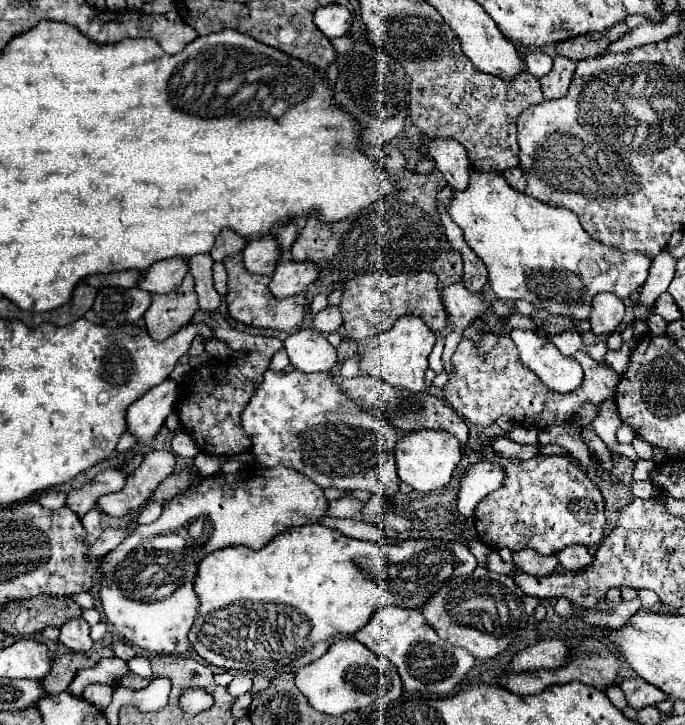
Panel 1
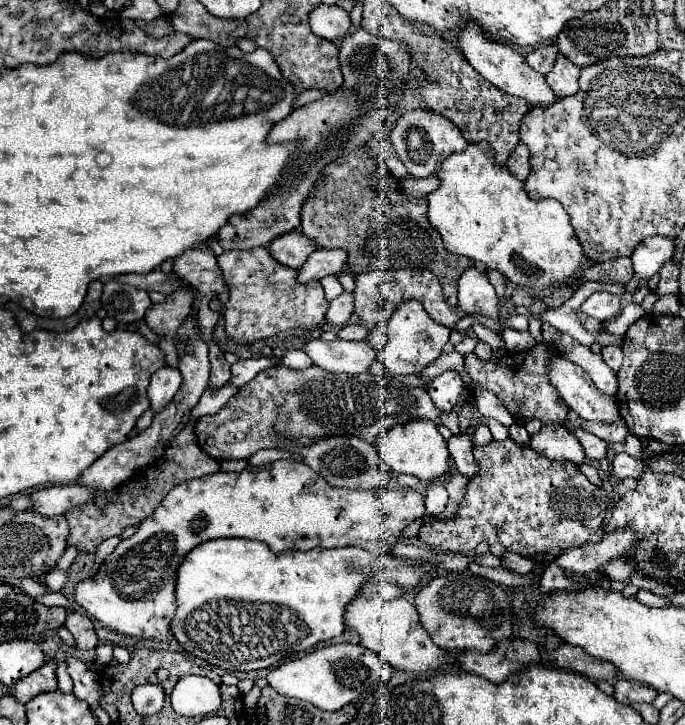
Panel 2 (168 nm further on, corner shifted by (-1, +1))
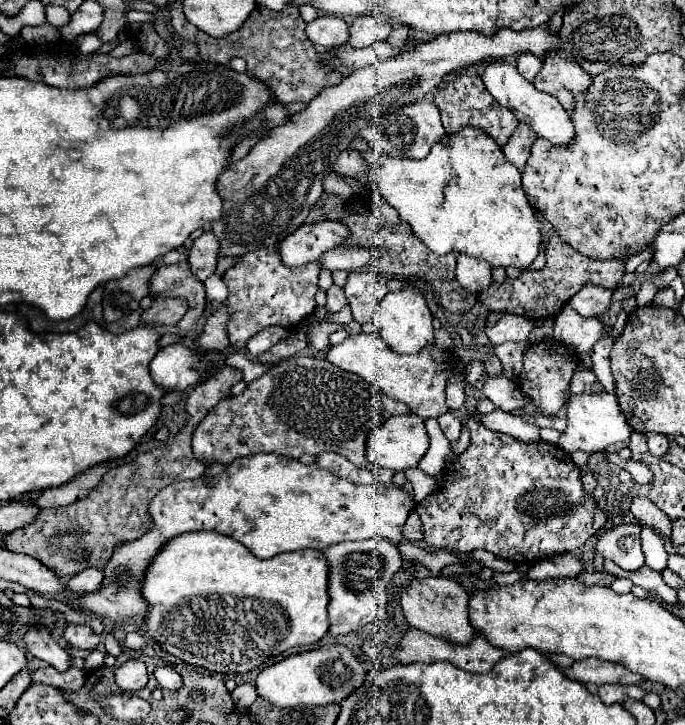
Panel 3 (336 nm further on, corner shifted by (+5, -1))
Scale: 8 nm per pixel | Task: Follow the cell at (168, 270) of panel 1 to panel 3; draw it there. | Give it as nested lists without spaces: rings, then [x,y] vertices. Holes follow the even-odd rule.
[[[203,233],[195,239],[189,251],[189,265],[197,279],[205,281],[217,269],[217,255],[219,255],[219,239],[213,233]]]

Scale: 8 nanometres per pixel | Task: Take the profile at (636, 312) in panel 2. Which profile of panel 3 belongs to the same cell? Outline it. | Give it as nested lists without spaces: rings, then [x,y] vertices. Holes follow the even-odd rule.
[[[563,307],[563,311],[555,317],[553,337],[563,341],[575,353],[589,353],[589,349],[599,341],[603,333],[603,323],[595,317],[581,317],[573,307]]]

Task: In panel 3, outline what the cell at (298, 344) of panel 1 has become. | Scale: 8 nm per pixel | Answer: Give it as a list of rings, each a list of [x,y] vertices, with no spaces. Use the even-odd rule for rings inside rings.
[[[379,333],[349,335],[343,343],[329,349],[327,361],[333,361],[333,365],[355,373],[369,383],[375,383],[387,397],[403,401],[409,411],[419,415],[421,419],[435,419],[447,411],[445,387],[459,369],[459,357],[451,349],[427,345],[415,355],[399,355],[391,347],[387,347]]]

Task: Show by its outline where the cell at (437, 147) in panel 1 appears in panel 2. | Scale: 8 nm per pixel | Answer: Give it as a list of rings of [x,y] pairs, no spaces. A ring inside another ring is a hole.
[[[411,111],[405,113],[393,127],[391,131],[391,143],[399,155],[399,159],[403,161],[403,165],[409,169],[409,173],[413,177],[429,177],[433,175],[441,163],[453,155],[453,153],[461,153],[467,149],[467,141],[465,137],[459,133],[459,129],[455,129],[455,125],[451,125],[451,121],[447,121],[445,117],[439,117],[431,111]]]

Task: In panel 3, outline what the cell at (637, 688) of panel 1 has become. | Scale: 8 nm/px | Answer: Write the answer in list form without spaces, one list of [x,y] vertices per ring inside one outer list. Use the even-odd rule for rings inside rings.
[[[601,685],[599,697],[603,703],[623,703],[625,699],[643,699],[645,689],[641,685]]]

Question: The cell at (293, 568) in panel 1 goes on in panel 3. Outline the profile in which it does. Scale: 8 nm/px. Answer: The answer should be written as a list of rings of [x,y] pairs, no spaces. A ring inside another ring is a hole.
[[[189,531],[189,533],[183,533],[183,535],[177,535],[177,537],[169,539],[161,547],[161,551],[151,559],[149,567],[145,569],[145,577],[141,581],[141,597],[147,603],[147,615],[145,615],[145,621],[143,621],[143,629],[147,631],[147,635],[157,645],[161,645],[161,649],[179,657],[185,663],[203,667],[207,671],[225,673],[225,675],[251,671],[251,669],[263,665],[267,659],[277,657],[279,653],[283,653],[291,647],[317,643],[329,629],[329,619],[327,619],[327,601],[329,601],[329,597],[327,597],[327,561],[323,559],[323,555],[319,551],[303,549],[303,551],[281,553],[281,555],[275,555],[271,559],[257,559],[247,547],[243,547],[235,539],[231,539],[227,535],[213,533],[213,531]]]

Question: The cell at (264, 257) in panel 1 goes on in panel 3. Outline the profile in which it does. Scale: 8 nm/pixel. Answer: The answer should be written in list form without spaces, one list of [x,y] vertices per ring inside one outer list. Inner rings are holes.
[[[325,219],[313,225],[301,225],[279,245],[279,253],[289,267],[305,265],[309,261],[319,261],[325,251],[345,243],[349,235],[347,225],[341,221]]]

